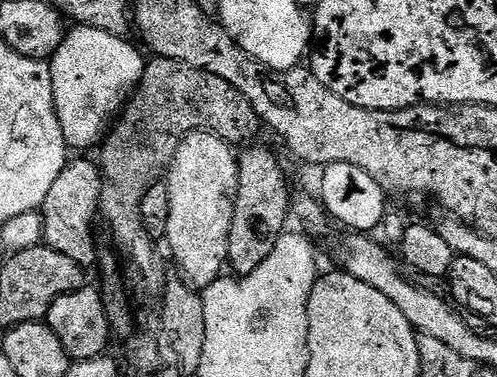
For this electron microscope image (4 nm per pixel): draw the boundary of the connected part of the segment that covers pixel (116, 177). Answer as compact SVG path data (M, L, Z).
M153 57L146 62L143 77L137 82L99 147L99 215L103 223L109 226L113 243L118 247L116 250L127 264L127 287L136 302L138 299L143 306L156 308L165 295L167 282L165 267L157 260L157 251L153 248L156 247L155 241L147 229L143 229L143 217L139 217L147 189L168 176L169 166L186 135L192 135L195 131L208 131L211 135L218 135L227 144L245 145L262 127L261 118L255 109L251 109L239 89L235 89L235 85L227 85L223 77L215 77L215 73L195 69L174 59Z

